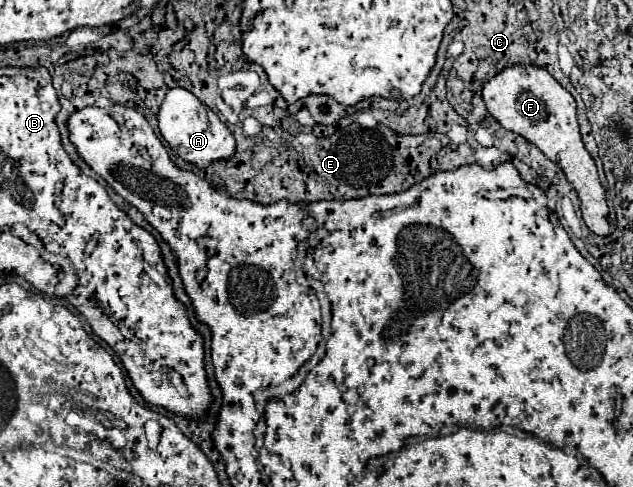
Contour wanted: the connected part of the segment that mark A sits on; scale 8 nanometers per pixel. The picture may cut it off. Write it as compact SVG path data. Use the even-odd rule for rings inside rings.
M171 88L159 108L159 132L167 144L187 162L203 168L215 160L229 158L235 152L235 138L219 116L185 88ZM203 110L203 112L201 112Z

